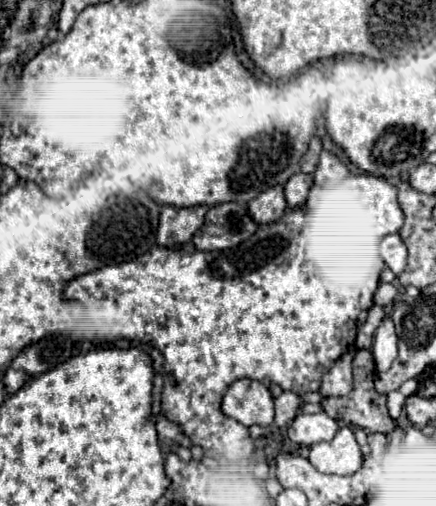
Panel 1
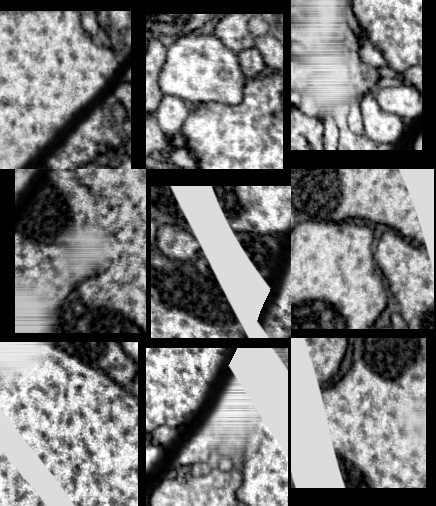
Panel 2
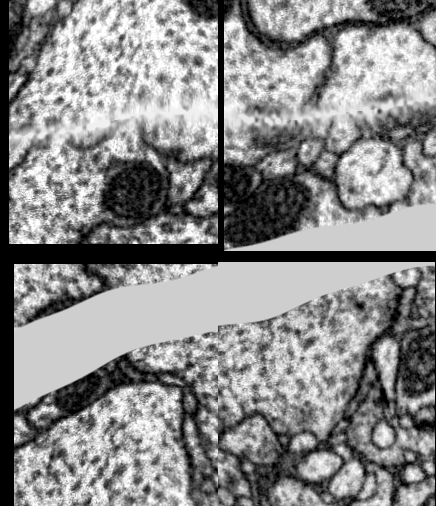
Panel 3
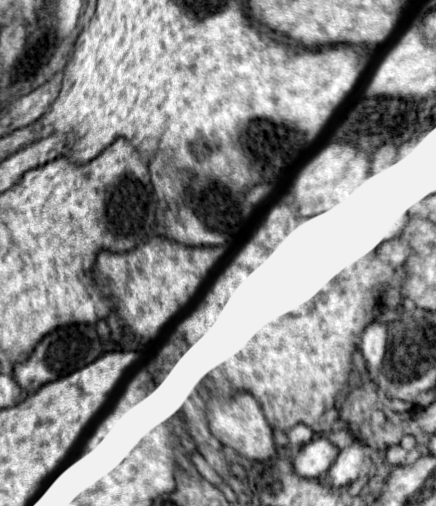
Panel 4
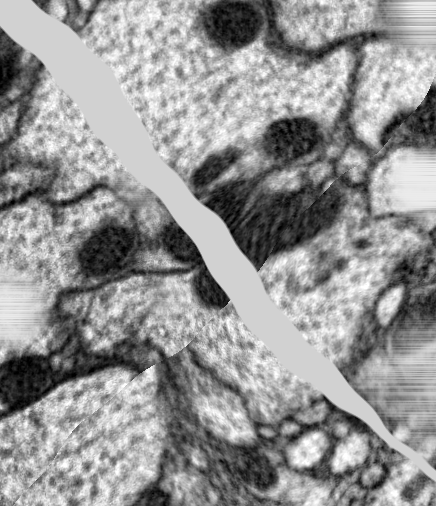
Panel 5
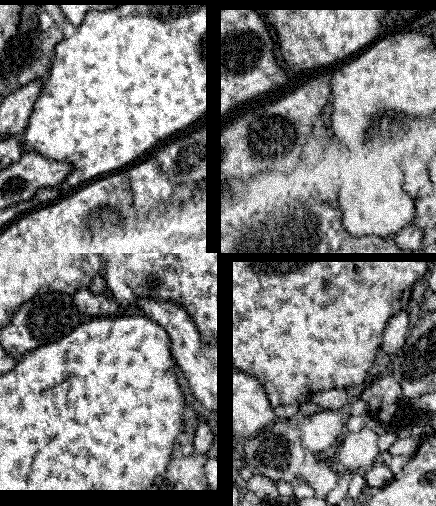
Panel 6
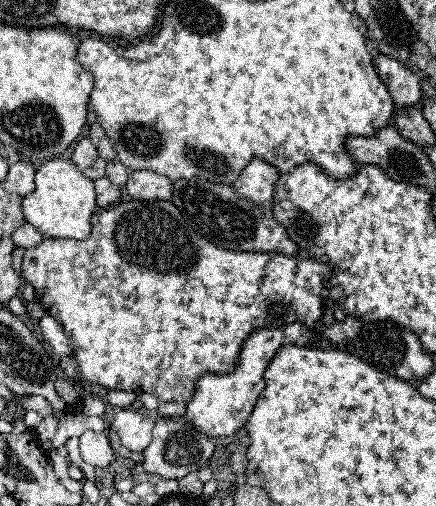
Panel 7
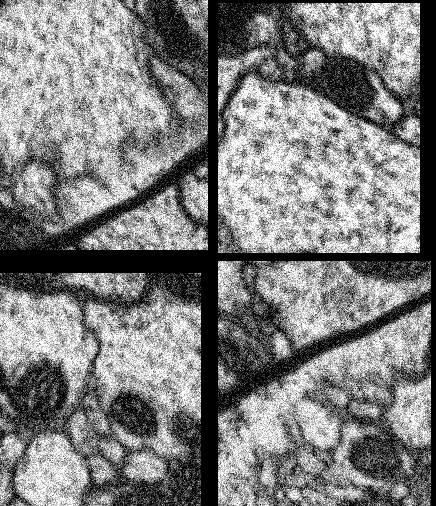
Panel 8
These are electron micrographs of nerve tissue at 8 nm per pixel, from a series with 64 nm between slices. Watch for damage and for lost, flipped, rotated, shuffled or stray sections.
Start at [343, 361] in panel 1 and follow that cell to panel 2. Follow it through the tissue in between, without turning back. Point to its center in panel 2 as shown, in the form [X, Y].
[369, 54]

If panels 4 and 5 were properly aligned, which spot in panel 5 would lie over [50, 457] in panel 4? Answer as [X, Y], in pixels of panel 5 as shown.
[6, 486]

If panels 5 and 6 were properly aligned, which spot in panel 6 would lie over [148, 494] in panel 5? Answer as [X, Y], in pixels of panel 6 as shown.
[156, 483]

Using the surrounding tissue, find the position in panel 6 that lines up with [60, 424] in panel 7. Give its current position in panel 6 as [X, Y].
[393, 425]

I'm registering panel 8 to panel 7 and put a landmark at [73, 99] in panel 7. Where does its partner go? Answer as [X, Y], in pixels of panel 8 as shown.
[79, 367]

